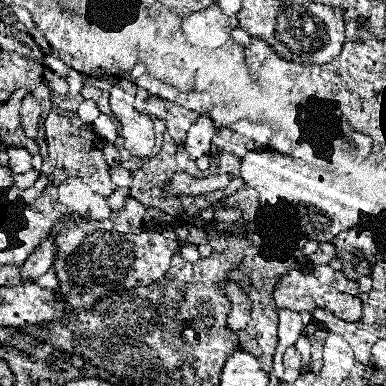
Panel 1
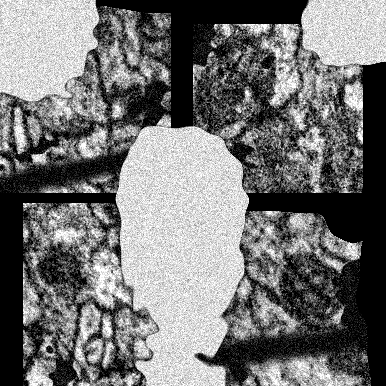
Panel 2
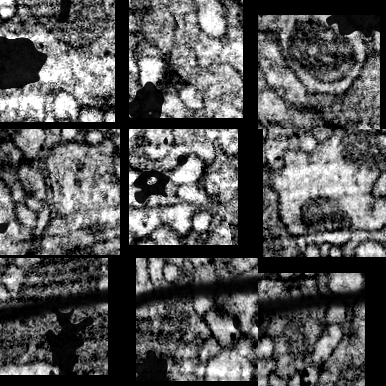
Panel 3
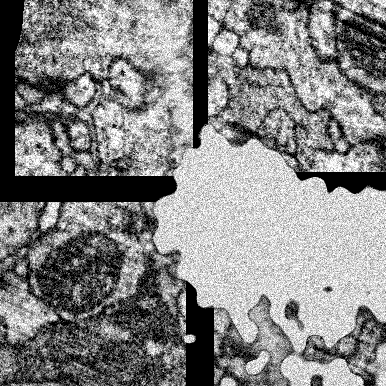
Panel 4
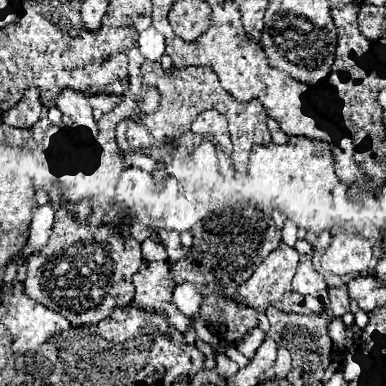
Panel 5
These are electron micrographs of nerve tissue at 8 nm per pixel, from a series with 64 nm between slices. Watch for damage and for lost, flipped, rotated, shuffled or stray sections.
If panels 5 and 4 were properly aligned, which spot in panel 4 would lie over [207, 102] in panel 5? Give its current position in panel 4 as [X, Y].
[276, 104]

